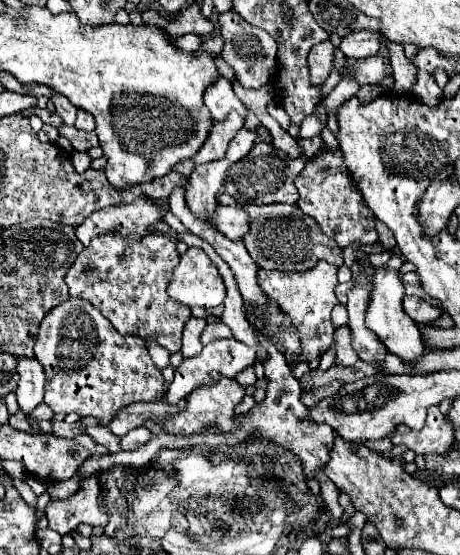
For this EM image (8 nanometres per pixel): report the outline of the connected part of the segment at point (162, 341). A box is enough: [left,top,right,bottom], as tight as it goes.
[67,233,191,353]

